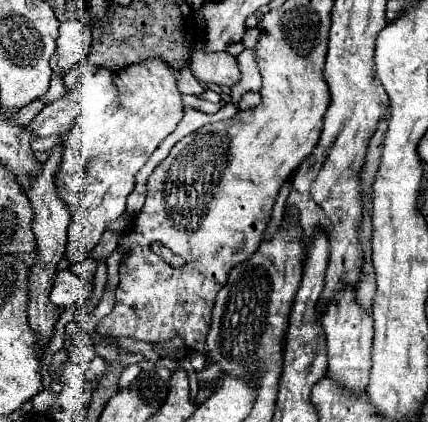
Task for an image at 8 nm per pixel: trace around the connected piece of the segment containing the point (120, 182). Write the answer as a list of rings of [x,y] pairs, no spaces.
[[[149,58],[147,62],[123,68],[115,78],[115,86],[119,96],[91,136],[81,136],[75,132],[75,126],[69,130],[63,162],[55,176],[59,196],[71,212],[65,254],[69,264],[87,258],[99,244],[107,224],[125,212],[125,198],[135,186],[135,174],[183,118],[175,70],[161,58]]]

